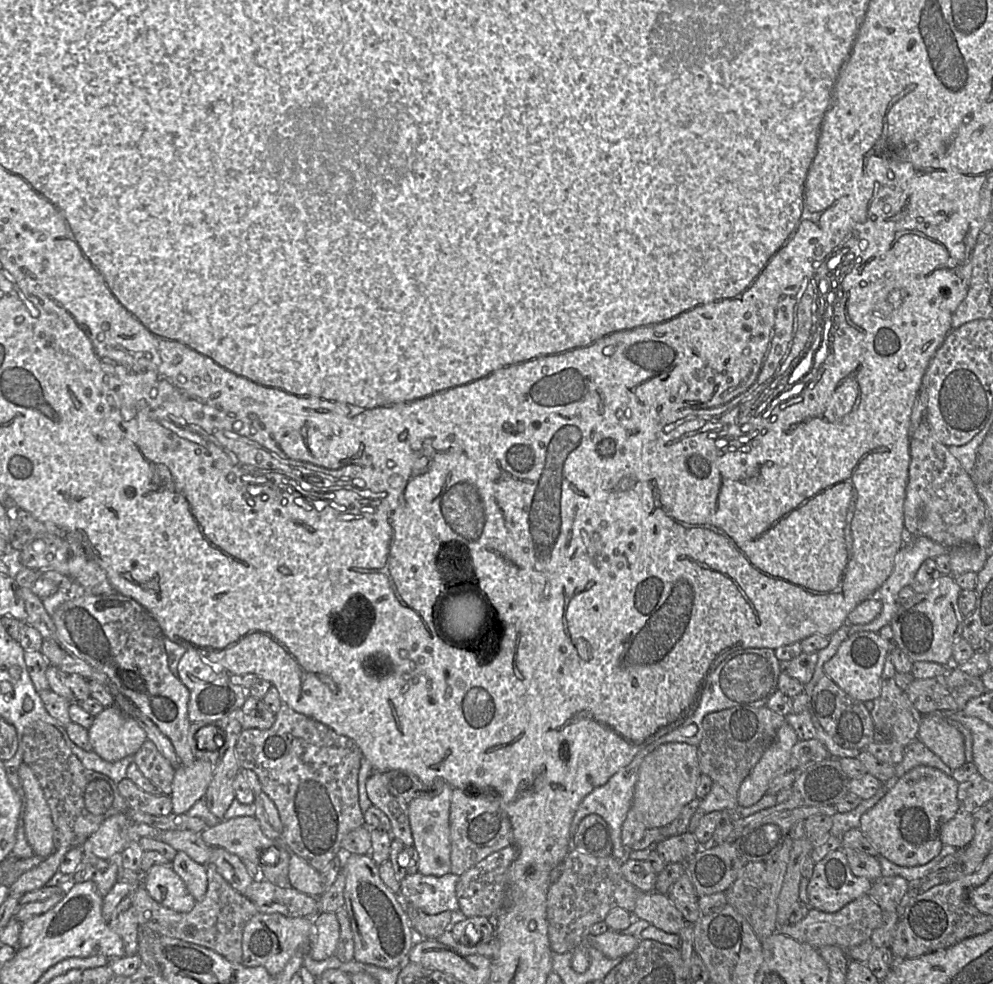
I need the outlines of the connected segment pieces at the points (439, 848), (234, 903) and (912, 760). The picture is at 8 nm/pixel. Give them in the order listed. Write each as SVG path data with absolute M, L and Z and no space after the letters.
M445 784L440 793L431 798L417 797L408 803L409 823L413 847L418 855L418 872L423 875L443 876L451 871L450 804L453 787Z
M207 865L206 871L207 891L189 912L177 912L162 906L142 885L134 894L131 907L140 926L151 929L156 935L197 944L215 951L230 962L241 963L243 930L258 910L247 897L233 889L212 865Z
M918 738L904 747L904 756L902 760L895 765L894 777L900 778L917 766L931 766L941 770L947 775L950 775L953 771Z

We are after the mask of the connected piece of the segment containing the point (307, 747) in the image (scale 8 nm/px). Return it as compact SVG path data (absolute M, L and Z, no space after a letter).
M282 703L275 714L275 722L269 729L242 730L235 751L240 767L256 773L262 791L275 804L282 823L282 842L291 854L299 856L319 872L325 870L334 858L343 853L341 843L344 837L364 826L364 813L359 806L358 791L358 775L363 755L352 739L337 734L321 722Z

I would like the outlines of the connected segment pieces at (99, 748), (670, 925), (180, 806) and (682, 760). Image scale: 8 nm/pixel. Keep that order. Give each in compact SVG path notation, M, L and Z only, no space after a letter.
M114 705L94 717L88 737L92 751L109 762L135 755L147 741L147 734L137 721Z
M658 892L641 893L631 913L634 917L648 921L656 928L671 934L679 934L689 924L668 895Z
M194 759L189 765L176 768L172 782L172 813L183 814L204 798L213 777L213 766L204 760Z
M684 742L660 745L644 758L639 767L631 808L647 829L664 827L697 797L696 788L701 774L697 746Z

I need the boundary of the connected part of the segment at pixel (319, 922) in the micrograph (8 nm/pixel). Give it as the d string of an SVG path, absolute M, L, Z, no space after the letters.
M318 913L313 918L312 938L306 954L316 961L334 955L339 932L340 927L335 913Z

